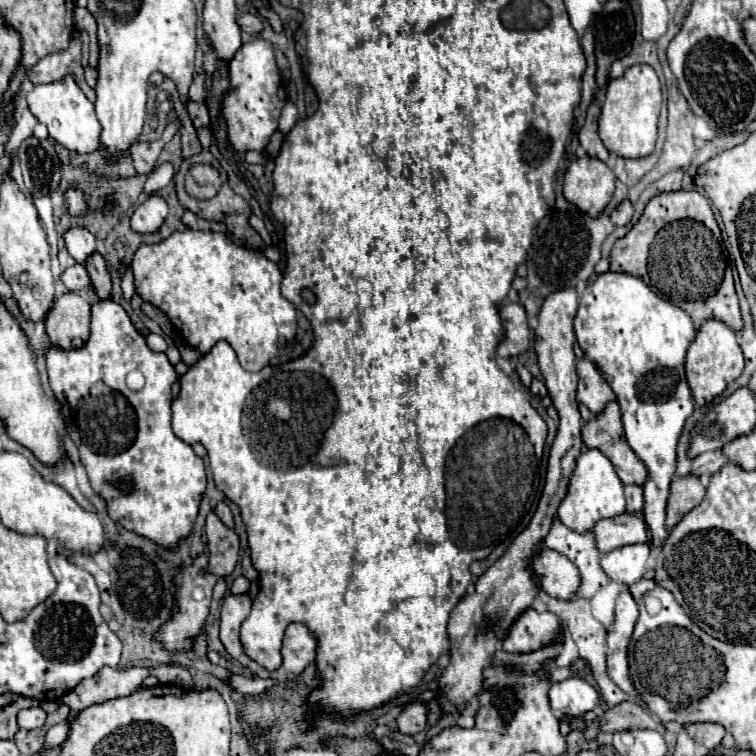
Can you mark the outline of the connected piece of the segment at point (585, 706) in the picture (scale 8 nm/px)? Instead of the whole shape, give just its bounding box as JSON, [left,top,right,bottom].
[549,675,599,717]

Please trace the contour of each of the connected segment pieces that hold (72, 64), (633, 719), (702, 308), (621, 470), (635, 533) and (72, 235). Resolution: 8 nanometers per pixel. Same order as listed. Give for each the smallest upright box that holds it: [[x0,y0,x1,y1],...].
[[27,33,95,101],[583,701,665,741],[609,189,743,331],[581,401,647,485],[593,511,649,553],[65,229,97,265]]

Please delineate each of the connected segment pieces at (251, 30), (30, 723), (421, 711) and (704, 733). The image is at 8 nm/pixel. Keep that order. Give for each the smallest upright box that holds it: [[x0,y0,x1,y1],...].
[[237,13,263,35],[17,707,45,729],[397,703,425,735],[685,723,725,749]]

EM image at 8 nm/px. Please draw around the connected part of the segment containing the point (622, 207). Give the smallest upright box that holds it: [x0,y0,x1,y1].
[611,199,633,225]

